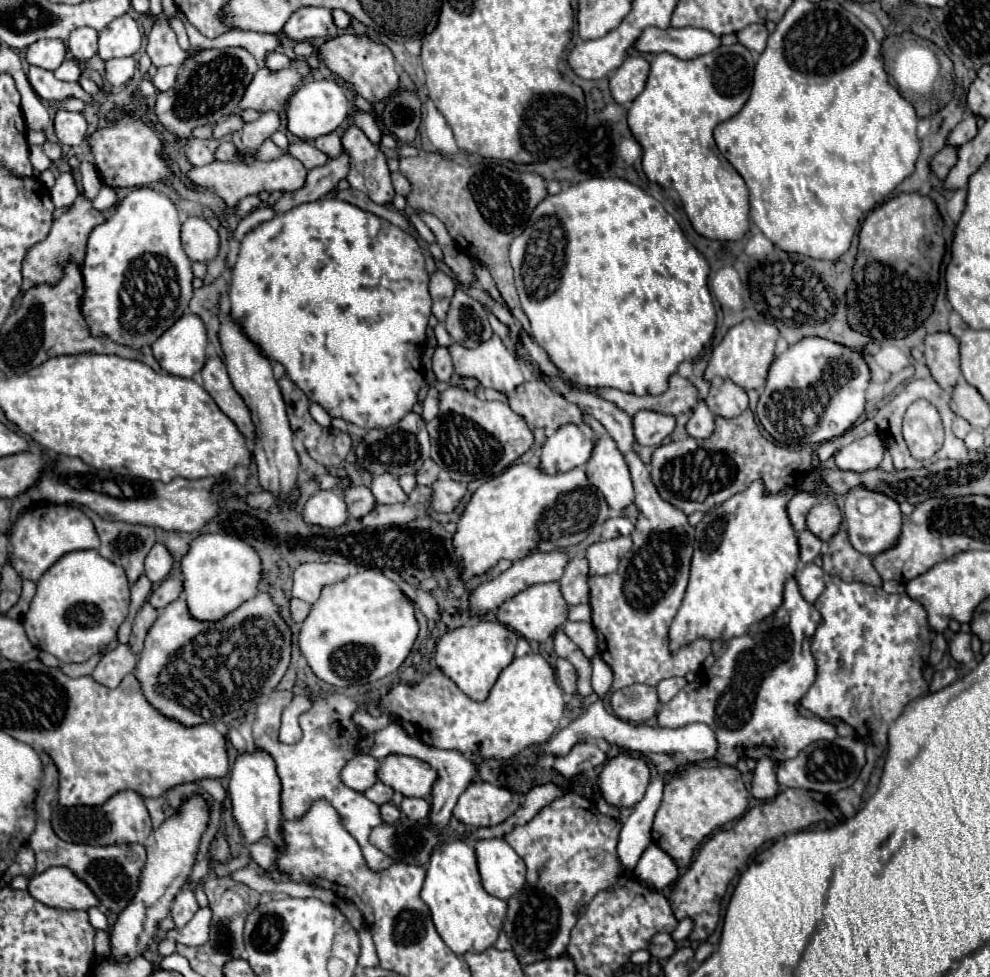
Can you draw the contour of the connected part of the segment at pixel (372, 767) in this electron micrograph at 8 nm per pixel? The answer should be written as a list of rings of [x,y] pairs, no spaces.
[[[359,753],[353,759],[349,759],[347,765],[341,769],[341,781],[353,791],[365,791],[377,781],[377,765],[379,761],[375,757]]]

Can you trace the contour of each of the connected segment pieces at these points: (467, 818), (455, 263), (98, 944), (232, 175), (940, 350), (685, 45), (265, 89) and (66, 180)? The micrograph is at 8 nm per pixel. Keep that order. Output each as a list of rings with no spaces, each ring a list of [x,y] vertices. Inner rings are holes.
[[[485,781],[471,783],[459,797],[453,815],[471,827],[499,825],[517,811],[521,797],[505,787],[497,787]]]
[[[421,213],[421,219],[435,233],[437,243],[439,243],[439,247],[443,251],[443,261],[453,269],[453,273],[457,275],[457,279],[463,281],[463,283],[473,283],[475,281],[475,277],[473,277],[473,265],[471,265],[469,257],[463,251],[457,249],[455,241],[449,237],[445,225],[437,217],[433,217],[429,213]]]
[[[107,931],[95,933],[95,953],[101,957],[109,955],[109,933]]]
[[[281,155],[279,159],[273,161],[253,161],[253,163],[223,163],[223,161],[215,161],[211,165],[205,167],[193,167],[189,171],[189,181],[193,185],[201,185],[201,187],[213,187],[217,191],[219,197],[225,199],[227,205],[235,205],[241,197],[247,195],[257,195],[259,191],[295,191],[301,189],[301,185],[305,183],[307,177],[307,169],[305,165],[295,159],[293,155]]]
[[[931,333],[925,337],[925,363],[945,391],[961,379],[957,345],[959,341],[951,333]]]
[[[647,27],[639,39],[633,43],[635,51],[641,53],[663,53],[669,51],[679,59],[695,59],[699,55],[711,53],[721,45],[719,37],[705,29],[683,27],[683,29],[659,29]]]
[[[293,59],[293,69],[271,71],[261,67],[253,81],[249,83],[239,111],[257,109],[257,111],[281,111],[293,89],[299,85],[301,77],[309,73],[309,65],[303,59]]]
[[[63,173],[59,175],[59,179],[55,181],[55,185],[51,187],[51,199],[53,199],[53,205],[55,207],[71,207],[73,201],[77,199],[79,191],[73,183],[73,177],[71,173]]]

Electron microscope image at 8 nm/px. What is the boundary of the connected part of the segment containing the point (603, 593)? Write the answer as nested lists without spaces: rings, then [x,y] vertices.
[[[549,381],[567,401],[579,405],[585,413],[593,415],[607,429],[609,437],[615,439],[617,447],[629,463],[629,471],[635,485],[635,505],[639,519],[633,531],[633,547],[621,559],[621,565],[609,577],[591,577],[591,611],[593,629],[599,637],[599,653],[603,661],[613,669],[613,689],[623,689],[633,683],[657,685],[667,677],[685,677],[689,671],[697,671],[705,657],[711,653],[709,639],[697,639],[679,651],[669,651],[669,625],[683,601],[689,561],[693,553],[693,527],[687,523],[687,515],[673,509],[667,501],[661,501],[653,481],[649,481],[647,465],[633,451],[633,429],[631,417],[617,405],[581,389],[565,389],[561,381]]]

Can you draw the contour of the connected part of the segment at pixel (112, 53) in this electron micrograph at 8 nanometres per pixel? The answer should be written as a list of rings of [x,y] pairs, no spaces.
[[[121,15],[99,31],[97,55],[103,61],[109,61],[113,57],[129,57],[139,51],[141,43],[143,37],[135,19],[131,15]]]

